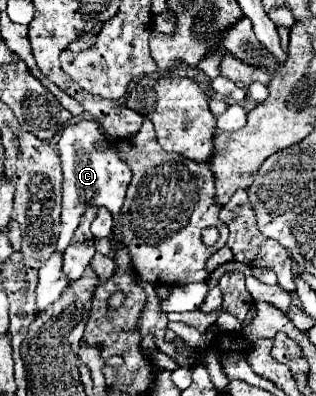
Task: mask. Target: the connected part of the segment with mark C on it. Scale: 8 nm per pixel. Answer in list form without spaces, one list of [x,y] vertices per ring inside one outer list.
[[[82,119],[74,125],[68,125],[62,131],[62,137],[58,141],[60,149],[60,161],[62,161],[62,171],[64,171],[64,197],[62,197],[62,223],[60,223],[60,237],[58,237],[58,253],[64,253],[76,227],[82,217],[82,213],[90,205],[100,205],[110,209],[114,220],[113,238],[116,241],[116,253],[114,253],[115,263],[128,269],[128,273],[134,273],[132,260],[128,249],[122,245],[122,221],[120,221],[120,209],[124,203],[126,189],[132,179],[132,171],[124,159],[118,155],[118,147],[112,143],[110,149],[96,149],[96,143],[100,141],[112,141],[112,137],[106,133],[104,125],[96,119]]]

